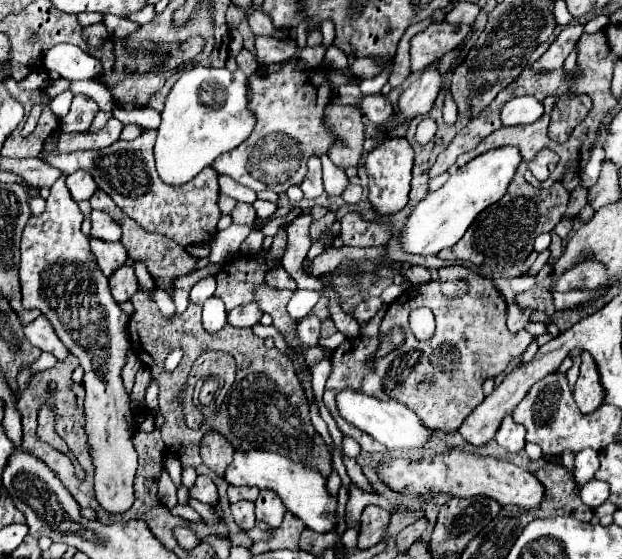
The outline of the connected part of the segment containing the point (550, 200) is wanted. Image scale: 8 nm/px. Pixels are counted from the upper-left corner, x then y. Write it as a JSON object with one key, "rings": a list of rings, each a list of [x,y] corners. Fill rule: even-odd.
{"rings":[[[547,149],[539,151],[533,161],[522,161],[505,195],[497,203],[489,205],[489,209],[477,215],[473,225],[467,229],[465,237],[461,237],[461,241],[455,247],[437,253],[437,257],[447,261],[455,261],[455,259],[471,261],[483,273],[501,273],[517,263],[523,263],[533,251],[535,237],[545,231],[553,231],[553,227],[565,215],[567,201],[569,201],[569,191],[559,181],[553,183],[549,189],[535,189],[533,185],[525,183],[524,174],[527,170],[531,170],[535,179],[545,181],[553,173],[557,161],[559,157]]]}

